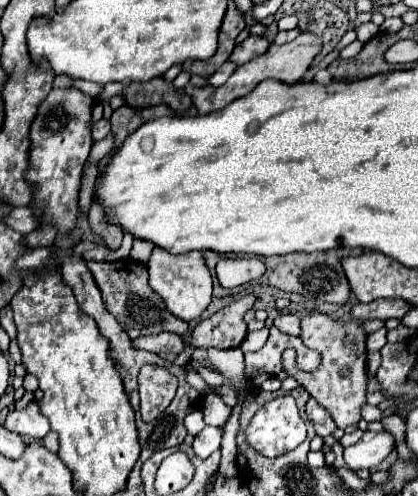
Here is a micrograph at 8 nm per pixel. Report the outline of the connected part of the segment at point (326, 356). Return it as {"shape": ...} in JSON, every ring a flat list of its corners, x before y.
{"shape":[[310,313,302,319,300,339,306,347,320,351,322,365,314,373,302,373,296,369,296,351,286,349,282,355,282,365,288,377,294,377,308,393,314,397,334,419,340,429,356,425,362,421,362,407,366,405,366,333,360,329,358,321,334,321,328,315]]}

